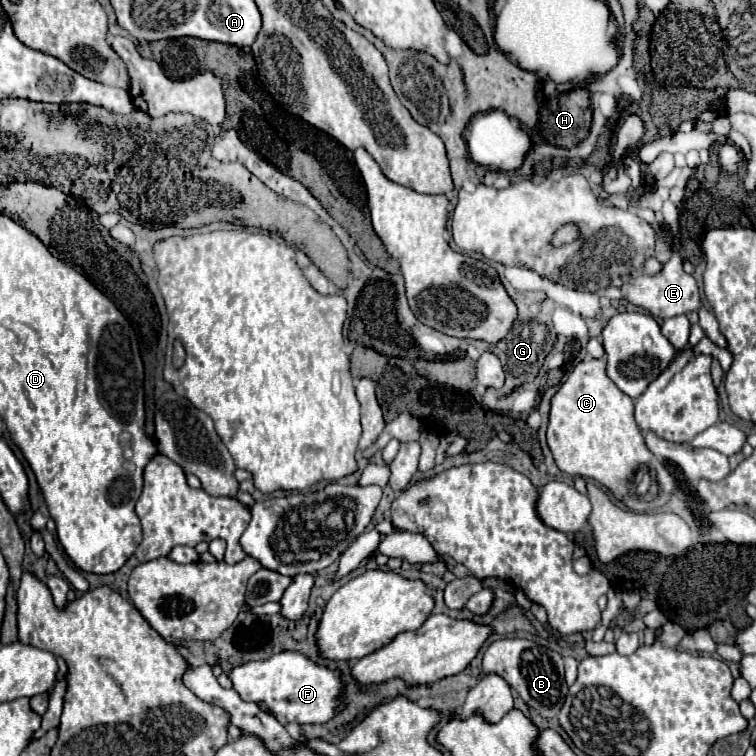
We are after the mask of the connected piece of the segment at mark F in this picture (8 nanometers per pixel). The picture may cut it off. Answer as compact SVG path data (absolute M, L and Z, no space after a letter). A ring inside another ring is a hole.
M280 652L268 660L234 666L228 672L228 678L232 680L232 688L240 694L244 702L260 704L284 726L290 722L298 724L328 722L334 716L336 706L340 704L340 690L342 690L340 674L316 666L298 652Z

